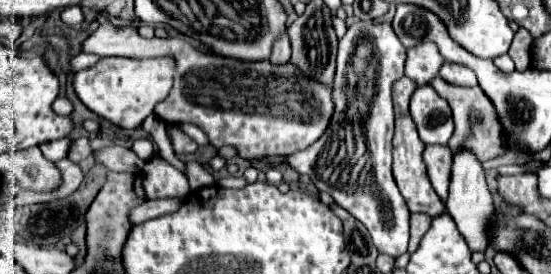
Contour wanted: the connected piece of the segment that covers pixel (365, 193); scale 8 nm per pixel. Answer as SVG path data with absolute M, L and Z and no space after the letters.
M355 22L349 26L347 34L339 40L339 54L337 54L337 74L333 82L333 100L335 112L329 124L329 130L309 148L283 156L285 162L297 172L307 174L315 188L321 192L329 192L333 200L345 208L353 218L357 218L367 230L381 254L399 258L407 252L409 242L409 210L397 184L391 174L391 140L393 140L393 100L391 100L391 86L399 80L405 72L405 46L395 36L391 24L373 24Z

